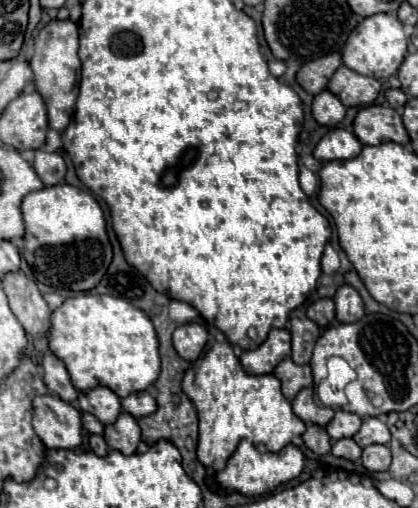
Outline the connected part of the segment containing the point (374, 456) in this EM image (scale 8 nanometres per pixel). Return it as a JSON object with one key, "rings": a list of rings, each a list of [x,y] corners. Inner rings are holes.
{"rings":[[[371,444],[371,446],[363,448],[361,462],[371,472],[387,470],[391,466],[391,450],[389,450],[389,446],[383,446],[383,444]]]}

